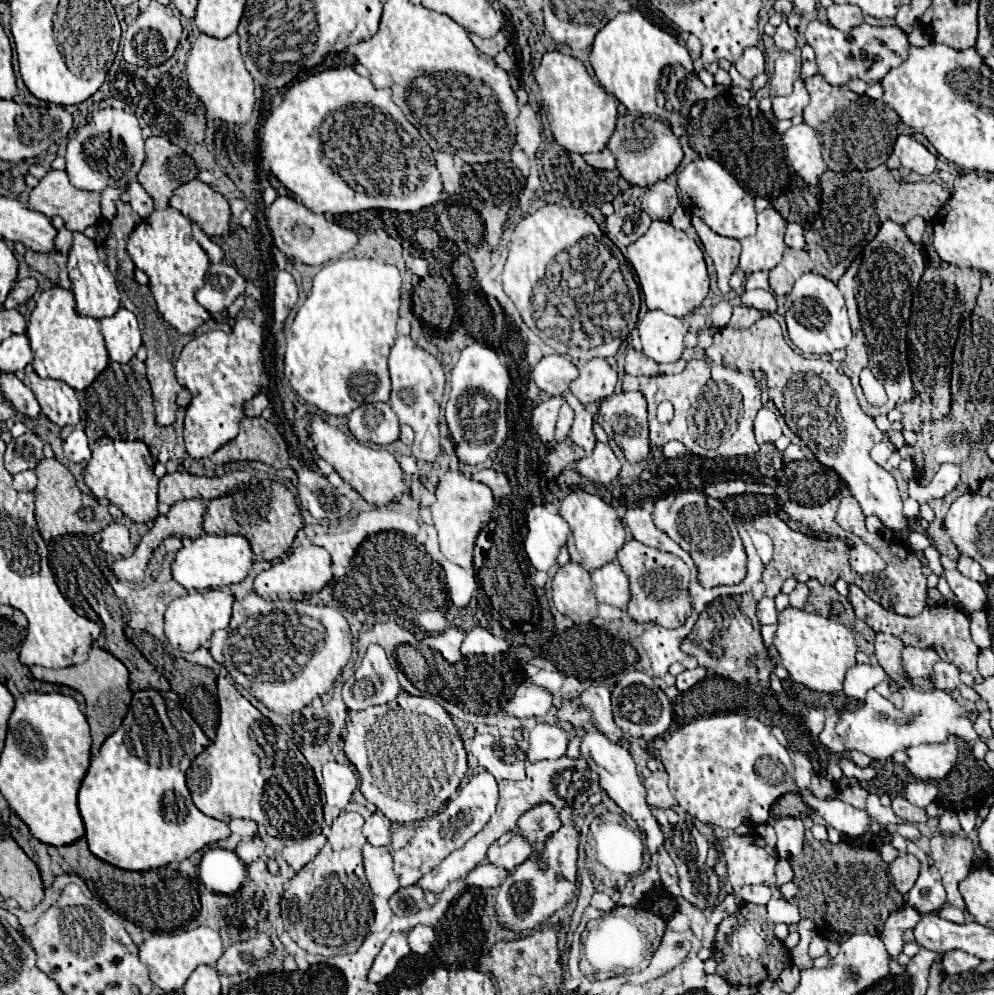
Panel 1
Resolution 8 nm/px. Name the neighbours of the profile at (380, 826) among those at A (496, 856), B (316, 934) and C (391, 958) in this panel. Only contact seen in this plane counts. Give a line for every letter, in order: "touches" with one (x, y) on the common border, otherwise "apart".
A: apart
B: touches (362, 832)
C: apart

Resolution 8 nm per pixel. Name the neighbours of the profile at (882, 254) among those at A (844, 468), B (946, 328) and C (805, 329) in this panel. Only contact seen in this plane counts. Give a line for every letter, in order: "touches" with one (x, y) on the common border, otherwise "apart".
A: touches (857, 397)
B: touches (912, 387)
C: touches (847, 314)

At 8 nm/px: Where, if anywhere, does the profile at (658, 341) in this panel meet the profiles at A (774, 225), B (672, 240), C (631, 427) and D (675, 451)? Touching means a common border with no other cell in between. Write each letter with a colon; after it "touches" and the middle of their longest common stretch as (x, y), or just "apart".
A: apart
B: touches (665, 312)
C: apart
D: apart

